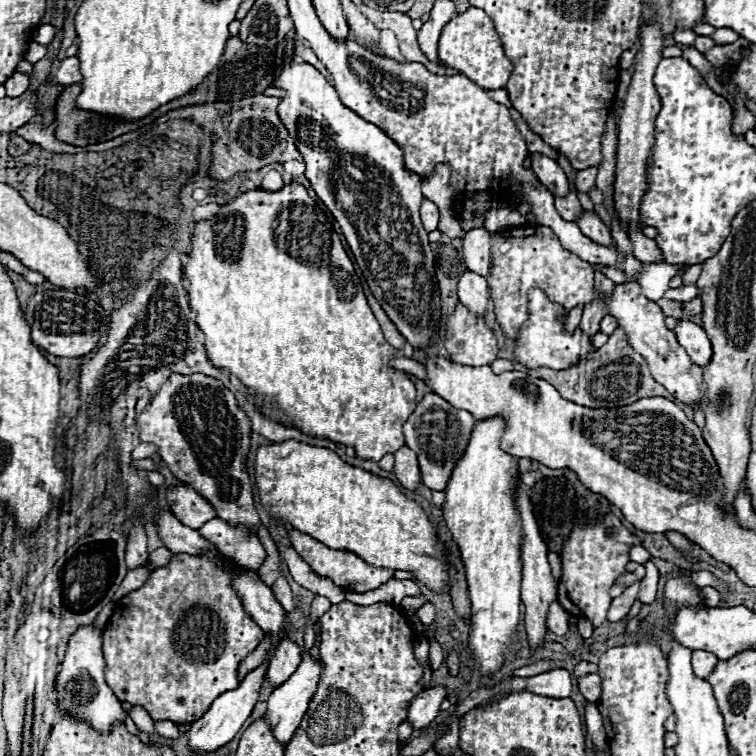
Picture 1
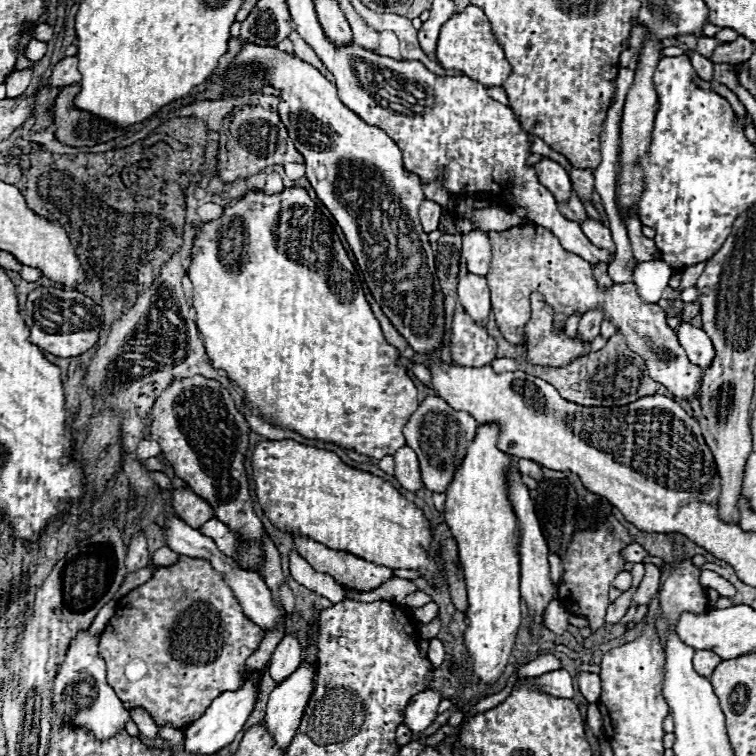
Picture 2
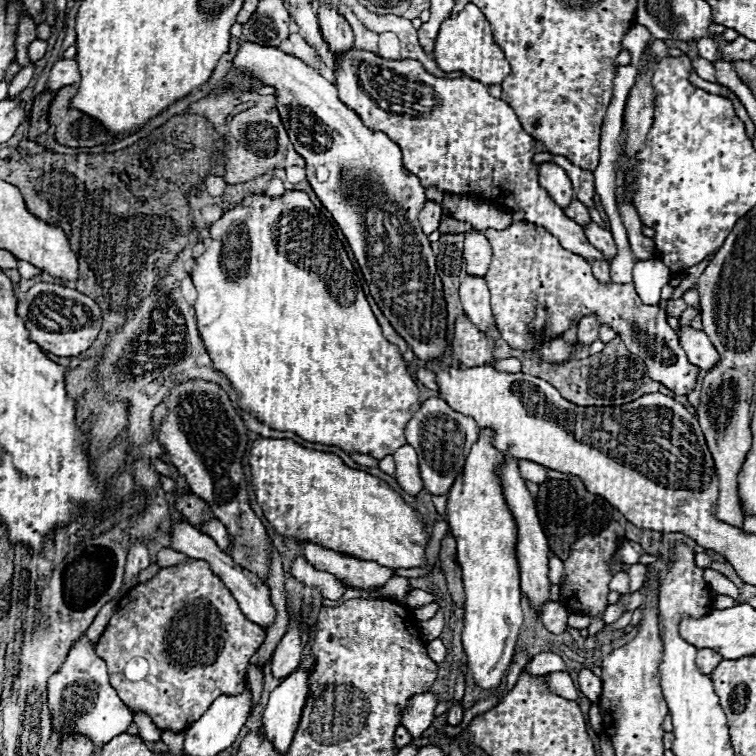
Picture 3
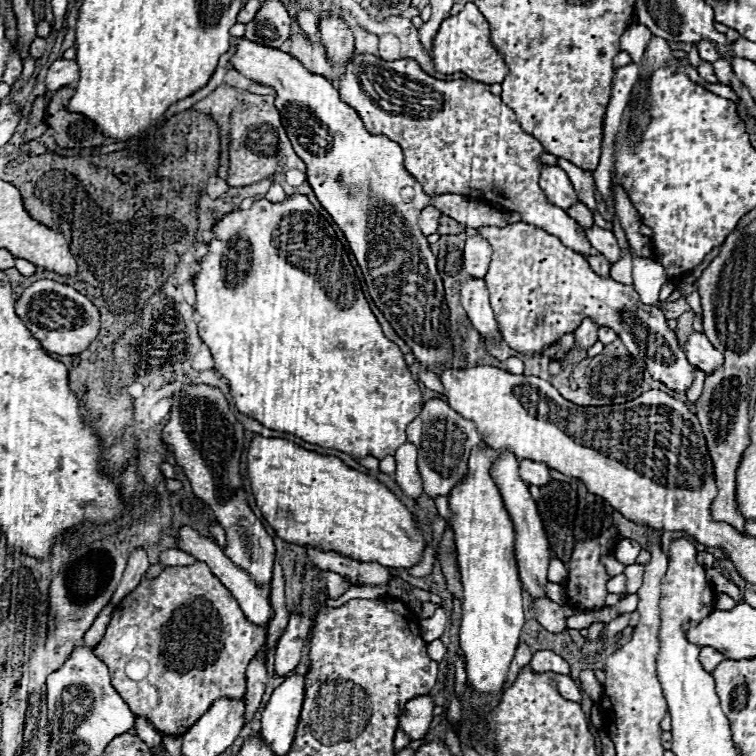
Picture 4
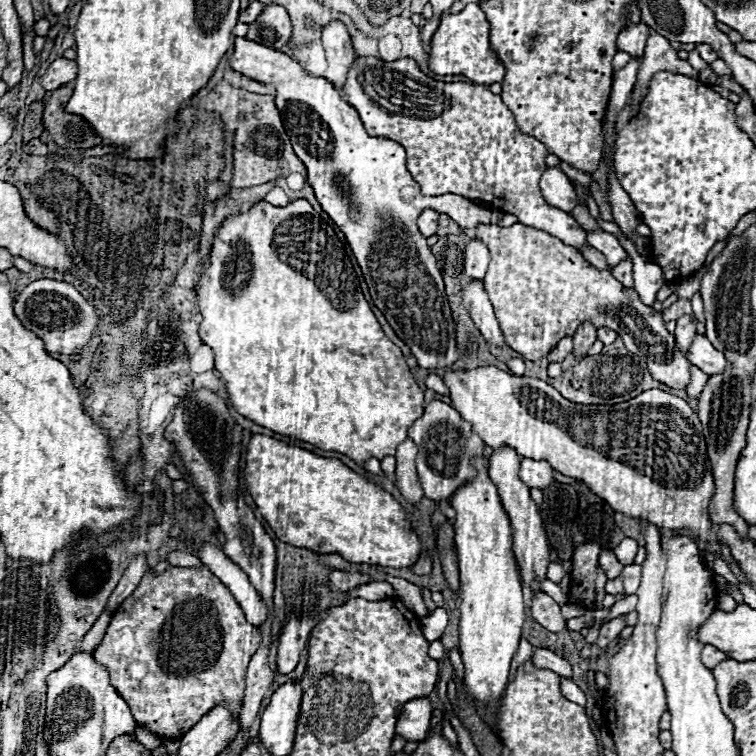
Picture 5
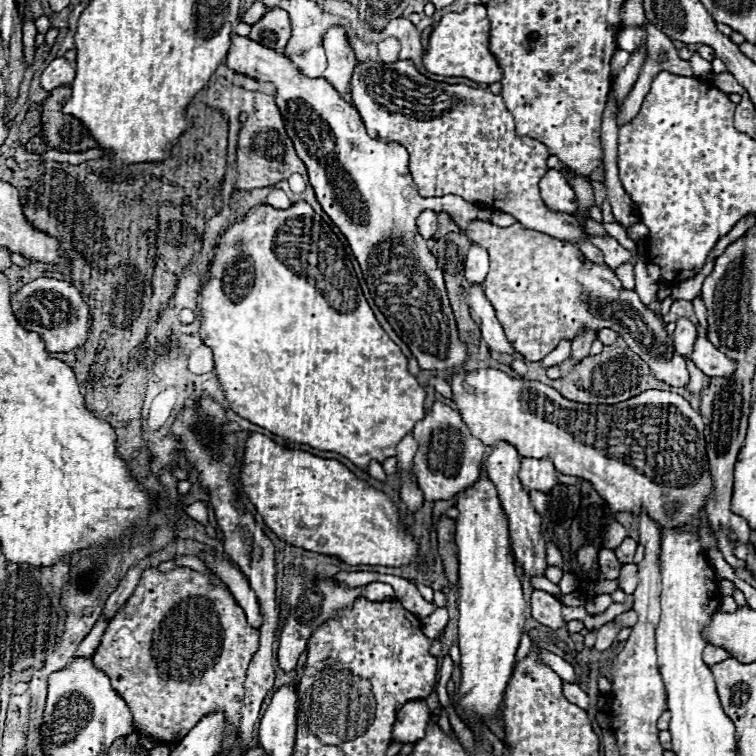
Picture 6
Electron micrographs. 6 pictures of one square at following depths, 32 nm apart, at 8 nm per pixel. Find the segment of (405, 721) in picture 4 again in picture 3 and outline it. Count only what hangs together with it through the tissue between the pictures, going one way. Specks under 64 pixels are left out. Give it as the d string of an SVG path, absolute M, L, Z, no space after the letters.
M432 692L418 694L408 700L402 714L402 726L410 732L412 738L420 738L424 730L432 724L434 708L436 708L436 696Z

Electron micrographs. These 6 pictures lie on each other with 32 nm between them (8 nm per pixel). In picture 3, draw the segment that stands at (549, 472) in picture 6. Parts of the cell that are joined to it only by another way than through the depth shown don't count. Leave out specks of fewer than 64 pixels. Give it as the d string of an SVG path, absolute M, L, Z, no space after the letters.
M520 460L520 476L524 480L534 482L534 484L544 484L548 480L546 468L538 462L532 462L532 460Z

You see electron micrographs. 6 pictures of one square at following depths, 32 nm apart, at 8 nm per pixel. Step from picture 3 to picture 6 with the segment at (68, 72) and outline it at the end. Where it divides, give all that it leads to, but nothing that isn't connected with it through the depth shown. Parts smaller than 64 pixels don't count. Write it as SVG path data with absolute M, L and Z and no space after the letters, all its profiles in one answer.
M54 58L42 72L40 80L42 80L42 88L52 92L54 88L66 86L74 80L76 70L72 68L72 64L66 58Z

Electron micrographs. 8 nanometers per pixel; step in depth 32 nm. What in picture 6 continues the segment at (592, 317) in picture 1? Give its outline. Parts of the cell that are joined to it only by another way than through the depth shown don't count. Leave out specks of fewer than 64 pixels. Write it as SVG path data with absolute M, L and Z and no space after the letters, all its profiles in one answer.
M586 330L586 332L578 334L578 336L572 340L570 360L580 362L582 358L586 358L586 356L588 356L588 352L590 352L590 346L592 346L592 342L594 342L594 340L596 340L596 334L594 334L594 332L590 332L590 330Z

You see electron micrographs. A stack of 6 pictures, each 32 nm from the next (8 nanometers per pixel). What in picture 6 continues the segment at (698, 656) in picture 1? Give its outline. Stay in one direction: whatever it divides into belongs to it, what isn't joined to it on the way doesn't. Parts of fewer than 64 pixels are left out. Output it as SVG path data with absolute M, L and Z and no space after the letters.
M708 644L708 646L704 648L704 662L706 662L708 666L714 666L714 664L726 660L726 658L730 658L730 654L728 654L724 648L720 648L720 646Z

